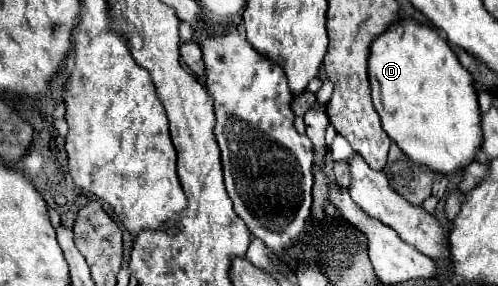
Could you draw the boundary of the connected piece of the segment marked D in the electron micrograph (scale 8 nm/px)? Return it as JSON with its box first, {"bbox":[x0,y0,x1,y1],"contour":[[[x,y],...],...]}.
{"bbox":[369,18,481,174],"contour":[[[409,18],[399,20],[379,34],[369,48],[369,82],[373,106],[381,116],[383,130],[413,162],[441,174],[451,174],[475,160],[475,152],[481,146],[481,114],[473,78],[435,28]]]}

